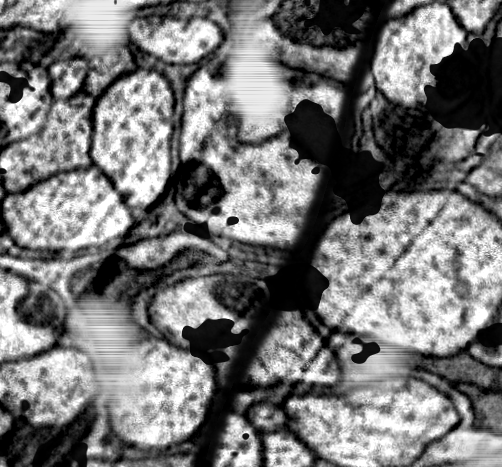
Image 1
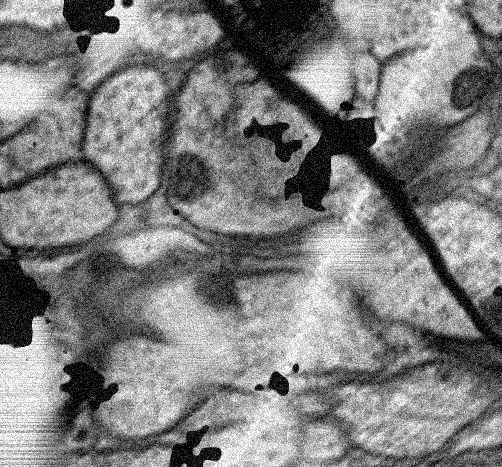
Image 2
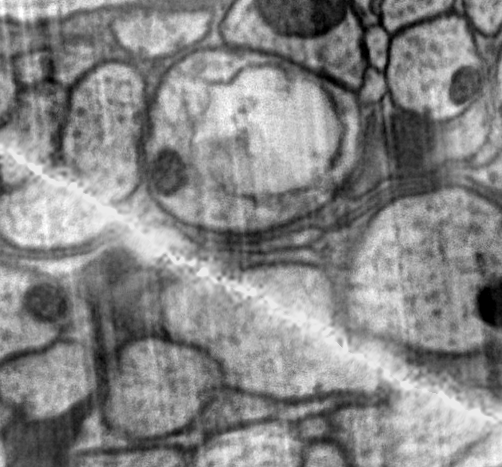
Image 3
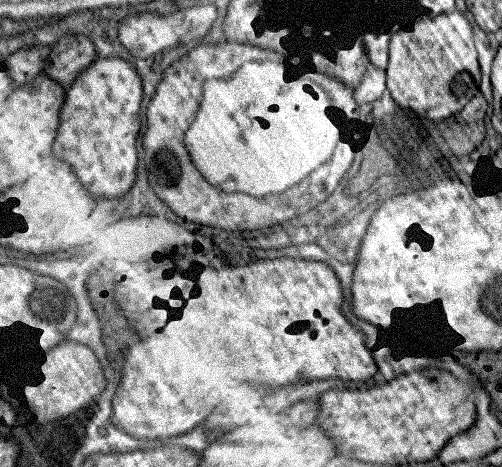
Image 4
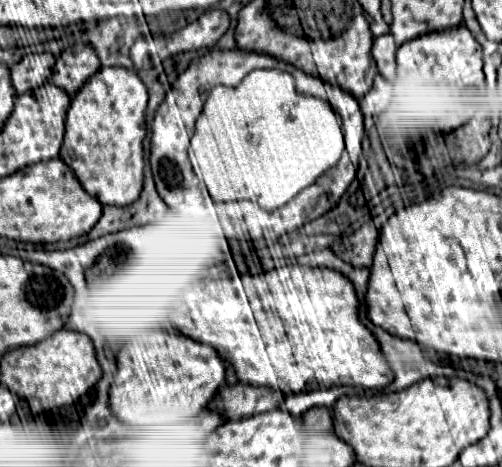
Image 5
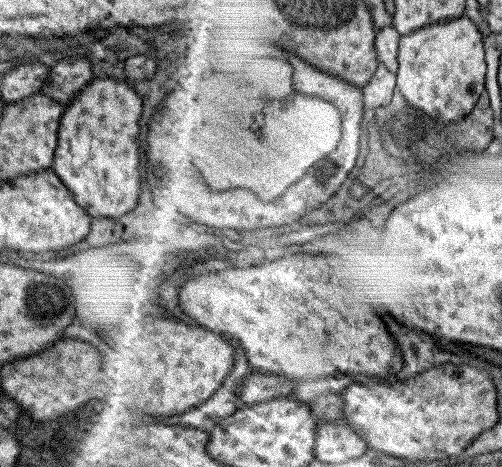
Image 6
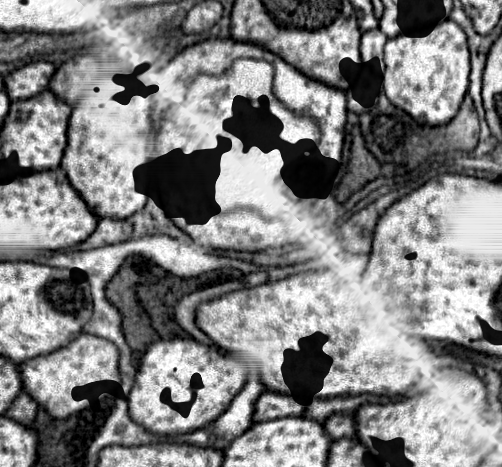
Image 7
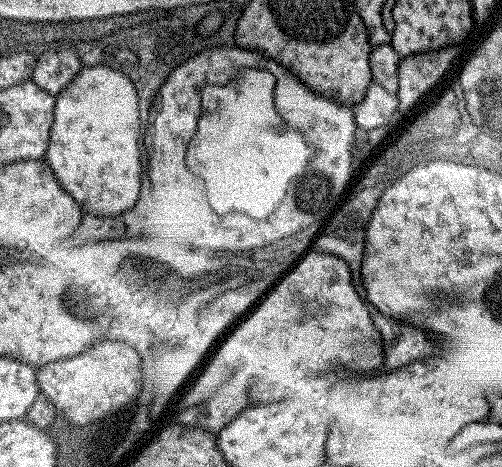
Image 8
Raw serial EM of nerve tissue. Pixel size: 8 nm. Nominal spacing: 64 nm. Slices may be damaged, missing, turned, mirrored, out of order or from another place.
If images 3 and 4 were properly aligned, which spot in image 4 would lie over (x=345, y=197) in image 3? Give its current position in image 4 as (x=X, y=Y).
(x=346, y=194)

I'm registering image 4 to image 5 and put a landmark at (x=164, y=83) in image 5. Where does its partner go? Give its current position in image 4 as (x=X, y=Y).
(x=155, y=74)

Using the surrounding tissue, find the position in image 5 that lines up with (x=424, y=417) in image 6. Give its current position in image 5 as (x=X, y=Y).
(x=420, y=428)

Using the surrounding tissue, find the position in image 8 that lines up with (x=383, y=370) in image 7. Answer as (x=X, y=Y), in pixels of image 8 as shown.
(x=352, y=347)

